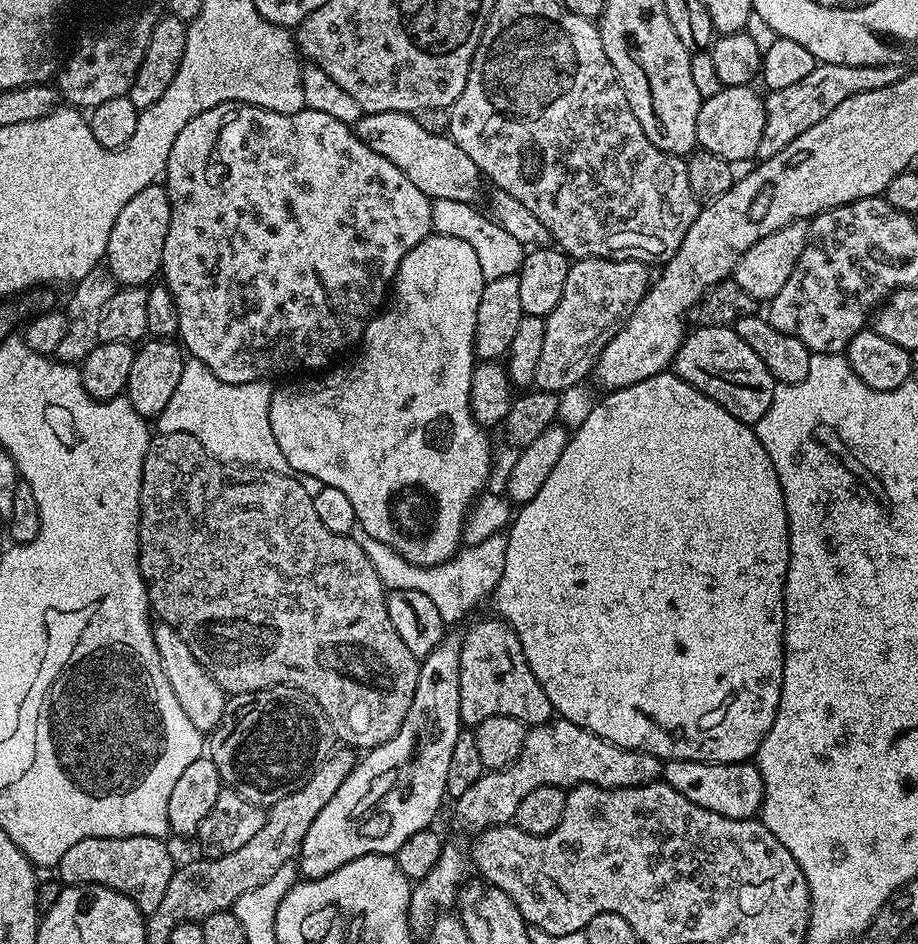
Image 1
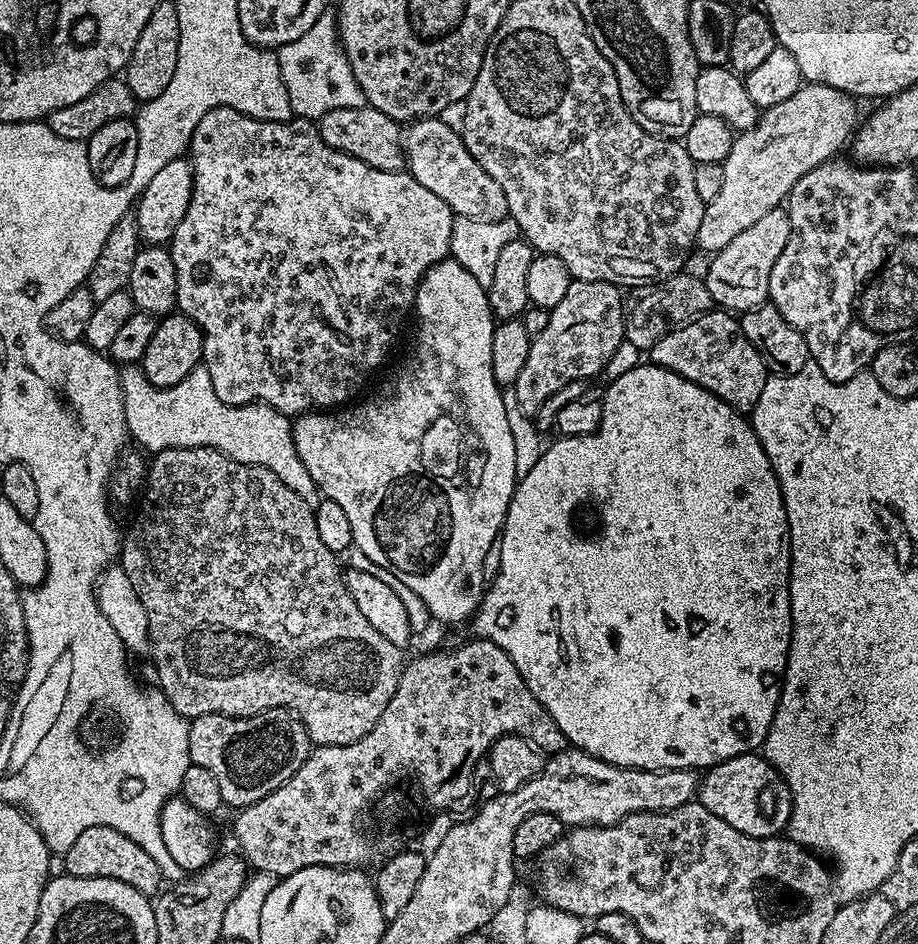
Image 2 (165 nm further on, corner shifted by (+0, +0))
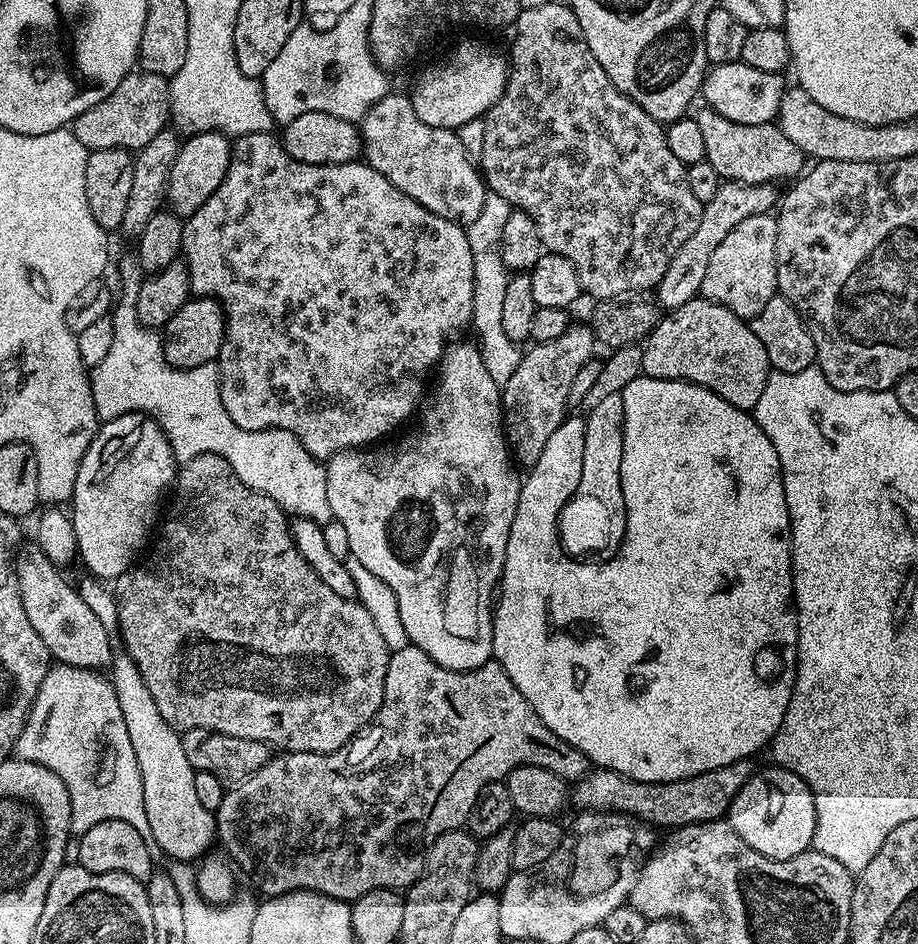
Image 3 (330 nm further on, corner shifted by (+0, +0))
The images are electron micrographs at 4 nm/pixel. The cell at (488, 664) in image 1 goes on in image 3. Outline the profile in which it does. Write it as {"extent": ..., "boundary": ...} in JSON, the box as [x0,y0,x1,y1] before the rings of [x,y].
{"extent":[214,646,590,902],"boundary":[[[405,646],[395,649],[388,657],[384,697],[371,724],[353,736],[344,747],[333,752],[280,752],[273,755],[254,775],[229,787],[222,798],[222,806],[218,806],[214,814],[215,839],[232,855],[231,863],[237,869],[240,867],[268,898],[284,896],[288,892],[315,892],[316,895],[328,896],[331,900],[351,902],[379,888],[407,890],[419,878],[420,871],[424,868],[428,845],[433,844],[442,834],[467,825],[469,816],[480,800],[481,792],[488,785],[503,781],[518,766],[538,766],[542,770],[550,770],[550,774],[558,774],[558,778],[565,782],[582,780],[590,771],[586,754],[570,746],[570,742],[558,738],[558,734],[554,734],[554,730],[550,730],[550,726],[546,726],[546,722],[538,718],[534,706],[530,706],[530,702],[522,698],[518,686],[510,682],[506,670],[499,662],[489,662],[469,672],[451,672],[434,663],[422,650]]]}

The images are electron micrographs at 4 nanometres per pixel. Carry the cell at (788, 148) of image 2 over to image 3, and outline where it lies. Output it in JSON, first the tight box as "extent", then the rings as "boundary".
{"extent":[654,183,772,310],"boundary":[[[721,183],[718,194],[714,198],[710,198],[710,202],[704,205],[704,213],[698,222],[698,230],[694,230],[692,237],[683,244],[682,250],[678,250],[678,254],[674,254],[666,274],[662,274],[660,283],[654,289],[654,295],[660,299],[658,304],[661,309],[663,307],[664,310],[677,308],[700,296],[702,278],[706,278],[706,265],[710,262],[710,254],[714,254],[714,250],[722,242],[722,238],[726,238],[726,234],[730,234],[730,230],[734,230],[734,226],[738,226],[738,222],[746,222],[746,218],[759,216],[771,209],[768,207],[771,206],[772,200],[764,192],[767,191],[757,190],[746,184]]]}

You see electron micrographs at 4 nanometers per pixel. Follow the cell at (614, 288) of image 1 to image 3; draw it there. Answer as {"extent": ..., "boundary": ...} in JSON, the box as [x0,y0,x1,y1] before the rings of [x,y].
{"extent":[503,323,594,466],"boundary":[[[573,323],[572,327],[566,330],[566,334],[562,334],[562,338],[558,338],[554,342],[533,343],[532,349],[529,352],[527,349],[521,355],[518,370],[514,370],[510,374],[510,378],[503,381],[504,434],[508,441],[508,451],[514,457],[517,465],[530,466],[534,462],[538,462],[542,449],[546,447],[546,442],[554,435],[554,430],[558,430],[558,426],[562,426],[566,413],[569,411],[570,386],[574,382],[574,377],[578,375],[578,370],[582,370],[582,366],[587,360],[593,359],[592,344],[594,345],[594,337],[591,327],[587,323]]]}

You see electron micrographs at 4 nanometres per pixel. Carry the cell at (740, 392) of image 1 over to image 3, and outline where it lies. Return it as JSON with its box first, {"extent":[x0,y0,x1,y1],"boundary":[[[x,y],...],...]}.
{"extent":[642,298,768,410],"boundary":[[[703,298],[686,302],[671,309],[656,321],[656,327],[642,344],[642,373],[650,378],[663,380],[689,380],[703,388],[709,388],[714,394],[726,398],[730,406],[745,410],[755,409],[758,398],[762,398],[762,389],[768,381],[768,359],[758,334],[754,334],[751,323],[743,316],[735,316],[726,306],[715,304]]]}

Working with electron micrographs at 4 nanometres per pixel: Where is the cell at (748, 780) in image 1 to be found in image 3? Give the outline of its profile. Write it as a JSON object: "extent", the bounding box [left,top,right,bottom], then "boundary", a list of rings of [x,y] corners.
{"extent":[727,766,816,860],"boundary":[[[779,766],[757,771],[728,808],[727,822],[744,842],[766,858],[789,860],[813,847],[816,807],[812,791],[798,778]]]}

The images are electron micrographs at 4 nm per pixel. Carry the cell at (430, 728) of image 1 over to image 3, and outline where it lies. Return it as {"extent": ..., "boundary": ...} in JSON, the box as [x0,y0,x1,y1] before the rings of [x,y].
{"extent":[492,375,798,784],"boundary":[[[641,375],[630,386],[623,390],[624,408],[628,412],[628,452],[624,456],[624,489],[628,491],[628,548],[624,548],[624,556],[620,560],[612,560],[612,564],[604,564],[604,568],[576,568],[576,564],[568,564],[560,552],[556,552],[556,540],[552,540],[552,516],[556,516],[556,508],[564,504],[564,499],[572,488],[576,488],[576,480],[580,476],[580,427],[585,421],[579,415],[569,415],[554,430],[554,435],[546,442],[538,462],[534,462],[527,469],[528,477],[523,477],[520,485],[520,497],[518,498],[518,510],[514,514],[514,522],[510,526],[510,538],[506,542],[506,558],[504,559],[504,575],[500,577],[498,585],[498,599],[494,604],[494,615],[492,618],[492,650],[498,657],[498,662],[506,670],[510,682],[518,686],[522,698],[534,706],[538,718],[558,734],[570,746],[582,750],[586,758],[597,769],[617,772],[619,776],[625,776],[631,780],[637,780],[643,784],[665,784],[675,780],[685,780],[691,776],[697,776],[710,770],[718,770],[718,766],[730,766],[730,762],[738,762],[755,757],[759,748],[767,749],[776,731],[782,726],[786,718],[786,710],[792,701],[792,691],[796,689],[796,643],[798,642],[798,630],[796,629],[796,610],[794,597],[792,595],[792,527],[790,526],[790,514],[786,506],[786,494],[784,493],[784,479],[778,462],[778,450],[774,450],[774,442],[766,438],[762,426],[758,426],[755,415],[751,411],[730,406],[726,398],[714,394],[709,388],[703,388],[697,384],[691,384],[689,380],[663,380],[662,378],[650,378]]]}

